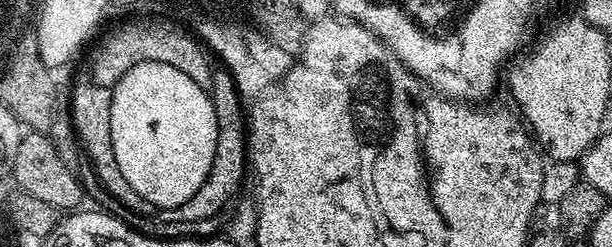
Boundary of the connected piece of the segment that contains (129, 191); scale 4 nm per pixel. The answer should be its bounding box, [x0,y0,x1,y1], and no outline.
[69,80,153,215]

